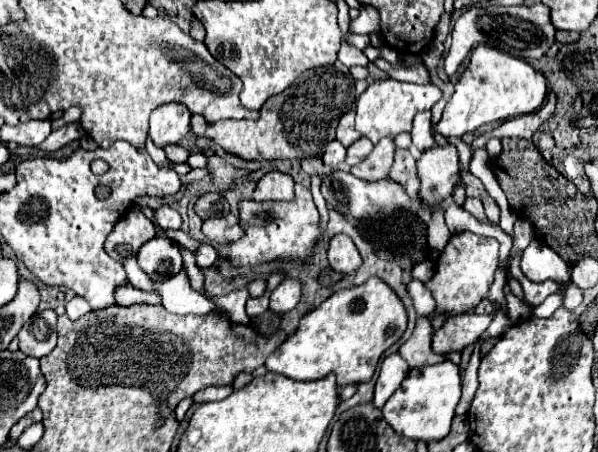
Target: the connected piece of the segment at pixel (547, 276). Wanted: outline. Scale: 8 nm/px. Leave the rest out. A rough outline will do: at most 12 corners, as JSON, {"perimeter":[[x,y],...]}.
{"perimeter":[[542,240],[520,260],[532,282],[570,282],[570,266]]}

